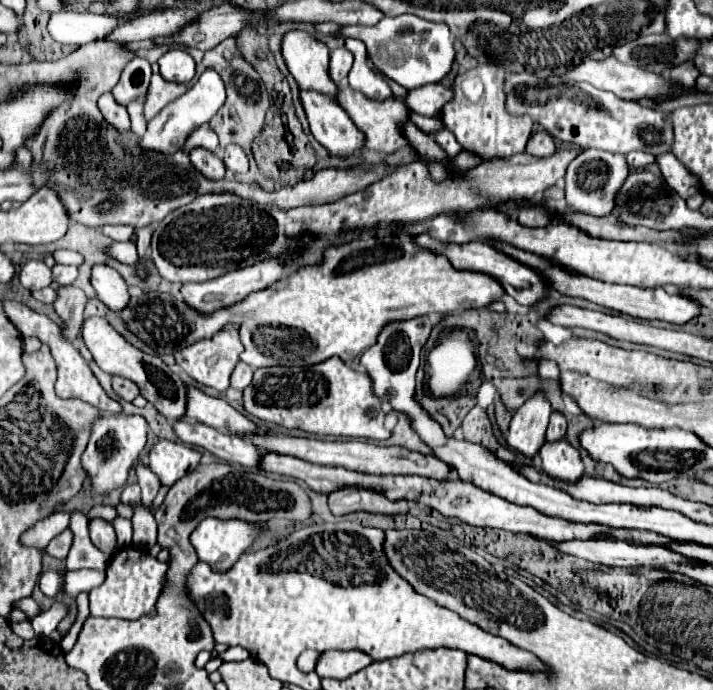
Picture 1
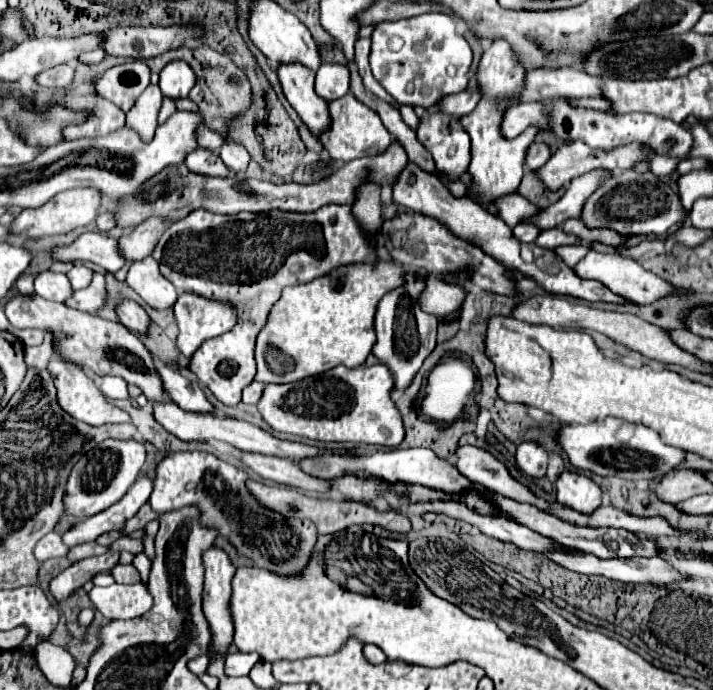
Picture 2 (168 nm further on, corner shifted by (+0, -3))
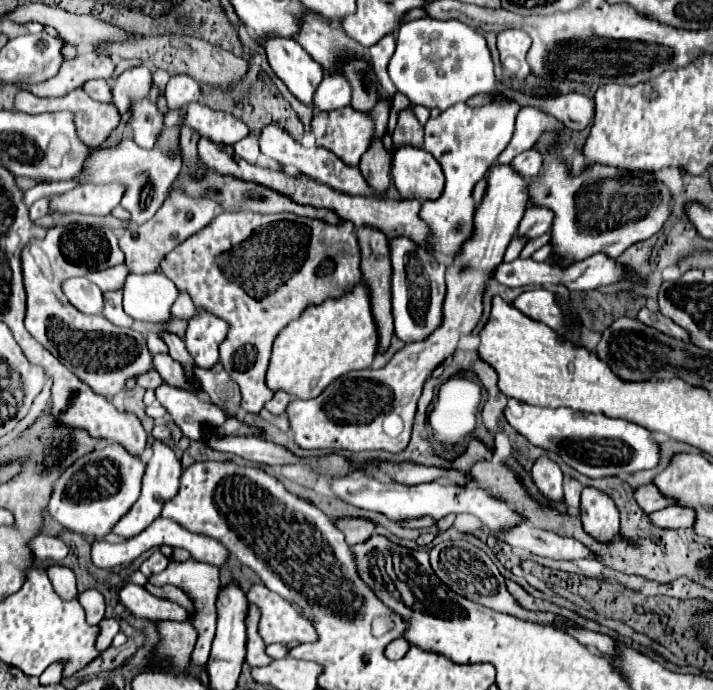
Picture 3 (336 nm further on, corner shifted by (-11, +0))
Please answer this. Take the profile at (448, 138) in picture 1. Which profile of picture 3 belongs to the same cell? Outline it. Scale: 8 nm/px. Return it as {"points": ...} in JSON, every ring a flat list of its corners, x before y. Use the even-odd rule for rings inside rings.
{"points":[[516,100,494,102,480,108,470,108,468,104,454,104,444,110,438,118,430,118,426,122,424,150,436,156,438,164,444,168,444,192,440,200,422,200,420,218,428,224,428,246,434,254,440,256,456,256,460,252,468,234,472,234,472,216,476,212,476,202,472,198,472,190,478,180,486,176,490,166,496,162,500,152,508,146,508,140,514,132,516,112,520,112,522,104]]}

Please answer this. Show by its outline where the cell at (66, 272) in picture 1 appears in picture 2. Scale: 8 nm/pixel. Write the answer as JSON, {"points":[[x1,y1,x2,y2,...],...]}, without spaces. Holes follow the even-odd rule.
{"points":[[71,267,71,271,67,273,67,277,69,277,69,281,71,281,71,287,73,289,83,289,83,287,87,287,89,283,91,283,91,269,87,269,87,267]]}

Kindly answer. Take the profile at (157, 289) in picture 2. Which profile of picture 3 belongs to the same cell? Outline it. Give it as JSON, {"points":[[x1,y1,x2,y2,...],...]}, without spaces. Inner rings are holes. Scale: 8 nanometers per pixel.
{"points":[[180,292,178,300,172,306,172,314,176,318,180,318,180,320,186,320,186,322,196,314,196,308,194,308,194,304,192,304,192,300,190,300,190,296,186,292]]}

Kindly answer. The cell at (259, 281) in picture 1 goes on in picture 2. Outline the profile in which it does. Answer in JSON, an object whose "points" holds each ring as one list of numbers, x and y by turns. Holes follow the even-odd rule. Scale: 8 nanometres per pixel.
{"points":[[195,293,179,295,173,309,179,325,177,345,185,357,191,357,203,341,223,335,237,323,237,309,233,303,205,299]]}

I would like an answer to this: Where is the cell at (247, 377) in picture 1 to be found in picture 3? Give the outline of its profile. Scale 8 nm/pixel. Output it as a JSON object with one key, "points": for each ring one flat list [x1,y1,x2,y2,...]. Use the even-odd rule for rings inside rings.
{"points":[[276,392,276,394,274,394,274,398,266,404,266,410,268,410,268,412,272,412,272,414,282,416,282,414,286,414,286,408,288,408,290,400,292,400,292,398,290,398,286,392]]}

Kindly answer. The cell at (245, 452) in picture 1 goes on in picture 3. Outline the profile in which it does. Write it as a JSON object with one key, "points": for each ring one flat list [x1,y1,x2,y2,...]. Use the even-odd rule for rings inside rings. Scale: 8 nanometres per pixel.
{"points":[[344,476,338,478,332,484,332,490,336,492,336,496,340,496,340,500,364,508,364,510,374,510,374,512,382,512,384,516,388,516,390,520,414,520,420,516,434,516,444,518,448,514,472,514,476,516,488,530,498,532,500,528,512,528,516,524,528,522,522,516,518,516,506,502,500,502,496,498,492,498,486,490,478,488,478,486,442,486,440,482,426,482,426,484,416,484,416,486,404,486,404,484,396,484,396,482,384,482,384,480,376,480,376,478,368,478,368,476]]}

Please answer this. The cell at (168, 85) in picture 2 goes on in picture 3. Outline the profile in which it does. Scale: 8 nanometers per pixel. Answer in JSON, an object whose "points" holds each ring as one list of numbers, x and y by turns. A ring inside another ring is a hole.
{"points":[[182,74,182,76,170,78,164,94,166,94,168,108,170,110,180,110,180,108,186,108,188,104,200,100,200,86,194,78]]}

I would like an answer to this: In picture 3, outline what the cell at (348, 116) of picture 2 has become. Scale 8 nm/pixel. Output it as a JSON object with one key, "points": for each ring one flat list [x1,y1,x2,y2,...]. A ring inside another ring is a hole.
{"points":[[386,97,379,102,372,112,362,114,356,112,354,108,340,108,336,112,314,112,312,118,312,132,316,136,316,144,322,148,328,148,330,152,334,152,344,164,348,166,358,166,360,156,368,150,374,134,384,134,386,124,388,124,390,106,392,106,393,97]]}

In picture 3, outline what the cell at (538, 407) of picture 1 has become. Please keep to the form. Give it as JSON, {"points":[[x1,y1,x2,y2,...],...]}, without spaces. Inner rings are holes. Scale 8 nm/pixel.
{"points":[[538,458,532,468,532,480,548,502,560,502,564,498,562,492,562,470,550,458]]}

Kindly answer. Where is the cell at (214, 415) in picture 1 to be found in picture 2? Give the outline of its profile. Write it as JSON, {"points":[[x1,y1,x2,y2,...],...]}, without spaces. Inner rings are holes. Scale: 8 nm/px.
{"points":[[159,365,157,367,161,379,163,379,163,387,169,395,171,401,175,401,183,411,191,411,191,413,217,413,217,409,207,401,205,393,201,391,197,379,181,375,179,371,167,367,167,365]]}

